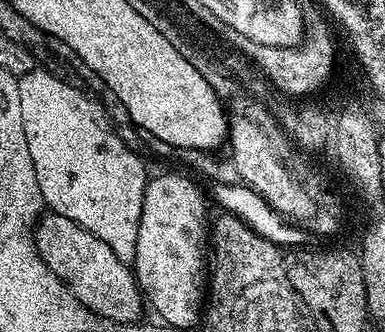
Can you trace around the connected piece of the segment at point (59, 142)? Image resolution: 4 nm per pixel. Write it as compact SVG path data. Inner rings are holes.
M43 70L19 77L19 82L22 126L28 135L26 146L30 146L30 158L34 162L45 205L55 215L70 218L70 222L78 222L86 230L102 238L102 242L112 247L118 258L126 262L135 261L142 202L150 179L150 172L144 169L144 164L140 161L141 153L137 149L126 147L123 138L110 123L105 109L98 106L87 91L79 92L74 85Z

